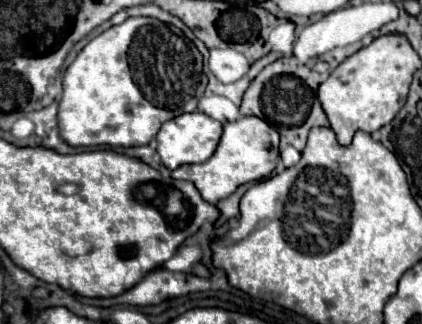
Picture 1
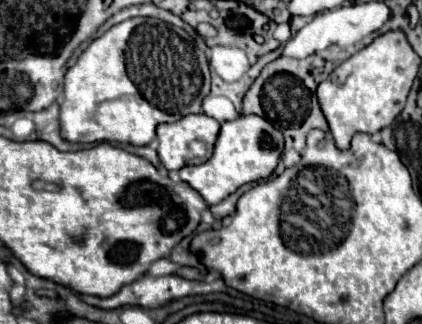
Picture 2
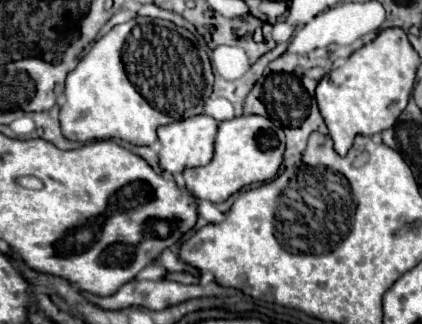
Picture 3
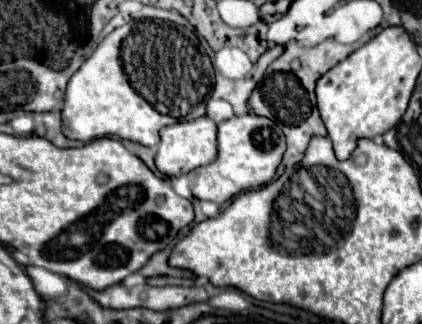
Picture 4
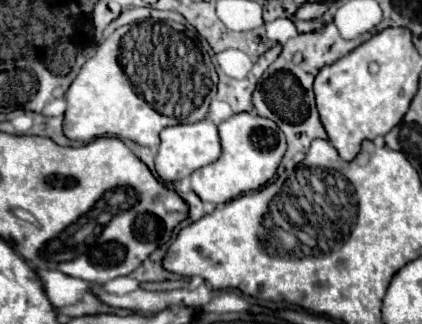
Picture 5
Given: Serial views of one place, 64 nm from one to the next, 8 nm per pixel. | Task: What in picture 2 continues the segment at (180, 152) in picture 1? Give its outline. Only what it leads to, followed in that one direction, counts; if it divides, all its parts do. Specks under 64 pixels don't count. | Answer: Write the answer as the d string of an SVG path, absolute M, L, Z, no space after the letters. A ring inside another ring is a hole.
M188 114L180 118L178 122L160 124L156 132L158 132L158 142L160 142L158 156L160 156L162 166L166 170L180 170L184 166L196 166L196 164L208 162L214 150L218 130L220 130L220 124L206 114Z

